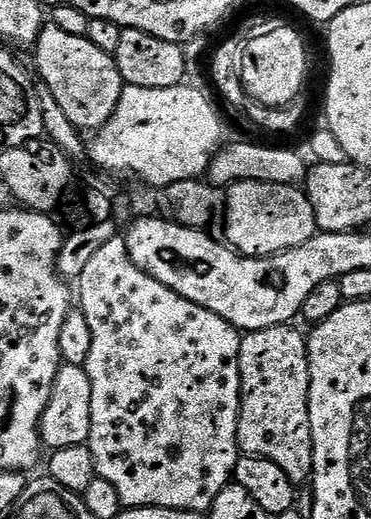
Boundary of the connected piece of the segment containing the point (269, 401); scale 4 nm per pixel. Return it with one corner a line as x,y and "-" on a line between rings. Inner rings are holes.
296,326
272,327
250,331
242,338
239,349
239,373
241,374
241,412
237,426
237,445
245,455
254,455
267,461
275,461
279,469
287,475
294,485
308,484
313,477
313,438
311,437
311,417
309,416
309,345
304,334
296,331

